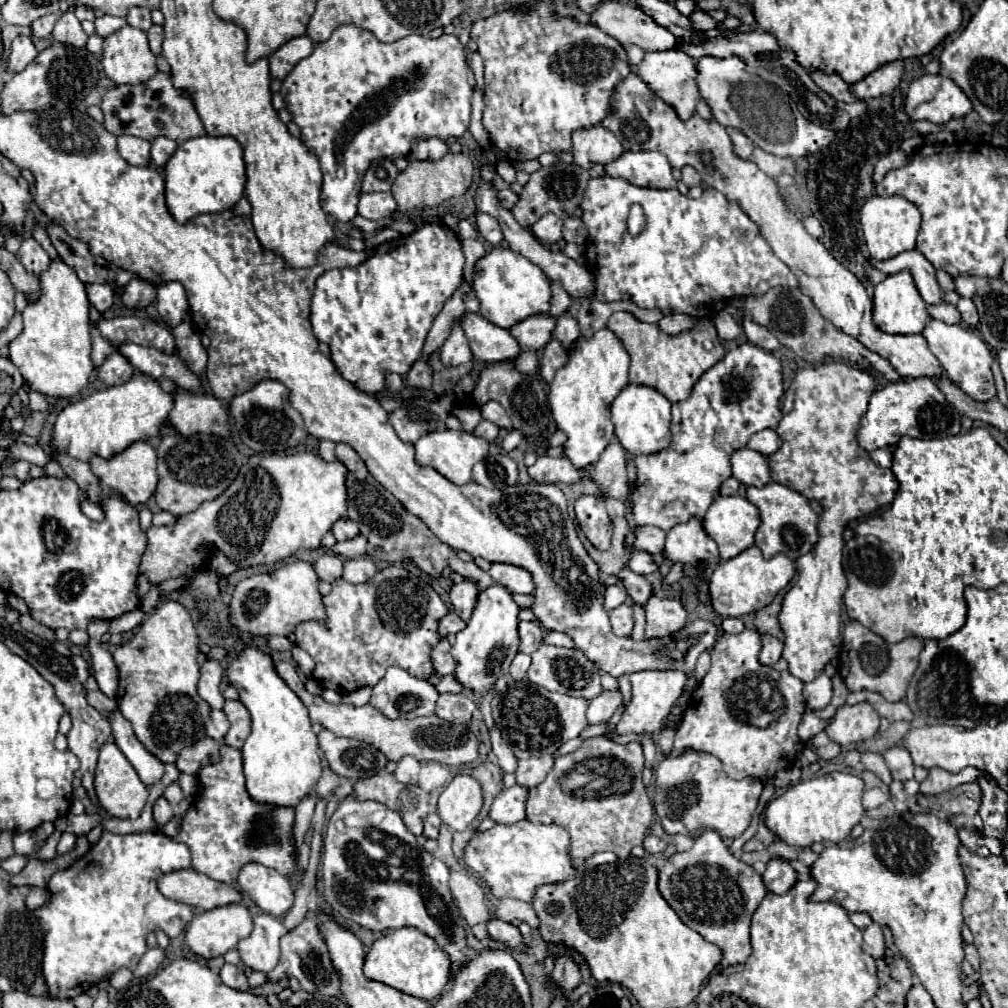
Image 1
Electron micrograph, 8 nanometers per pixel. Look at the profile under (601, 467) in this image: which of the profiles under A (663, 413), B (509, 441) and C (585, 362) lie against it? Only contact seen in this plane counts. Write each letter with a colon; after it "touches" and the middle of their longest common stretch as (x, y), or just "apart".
A: touches (623, 446)
B: apart
C: touches (602, 452)

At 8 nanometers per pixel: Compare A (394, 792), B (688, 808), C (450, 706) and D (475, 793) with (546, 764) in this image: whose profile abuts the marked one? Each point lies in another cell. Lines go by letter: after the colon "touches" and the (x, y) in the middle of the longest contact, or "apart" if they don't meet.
A: apart
B: apart
C: apart
D: apart

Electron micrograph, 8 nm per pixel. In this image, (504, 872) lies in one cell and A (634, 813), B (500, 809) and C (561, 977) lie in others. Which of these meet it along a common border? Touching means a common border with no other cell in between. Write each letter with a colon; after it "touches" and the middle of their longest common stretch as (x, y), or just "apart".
A: touches (568, 835)
B: touches (512, 822)
C: apart

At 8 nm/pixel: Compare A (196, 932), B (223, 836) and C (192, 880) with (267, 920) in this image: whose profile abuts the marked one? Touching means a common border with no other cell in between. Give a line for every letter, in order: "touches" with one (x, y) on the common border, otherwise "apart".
A: touches (248, 934)
B: apart
C: apart

